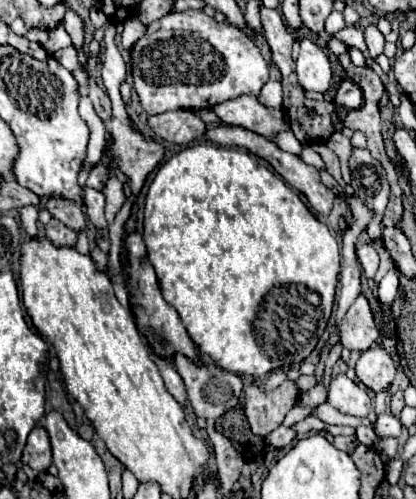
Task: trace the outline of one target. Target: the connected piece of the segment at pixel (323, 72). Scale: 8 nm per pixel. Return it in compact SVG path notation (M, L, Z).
M310 39L300 41L296 73L298 73L298 83L306 91L326 93L326 89L330 87L330 81L332 81L332 69L330 69L330 61L328 61L326 53Z

